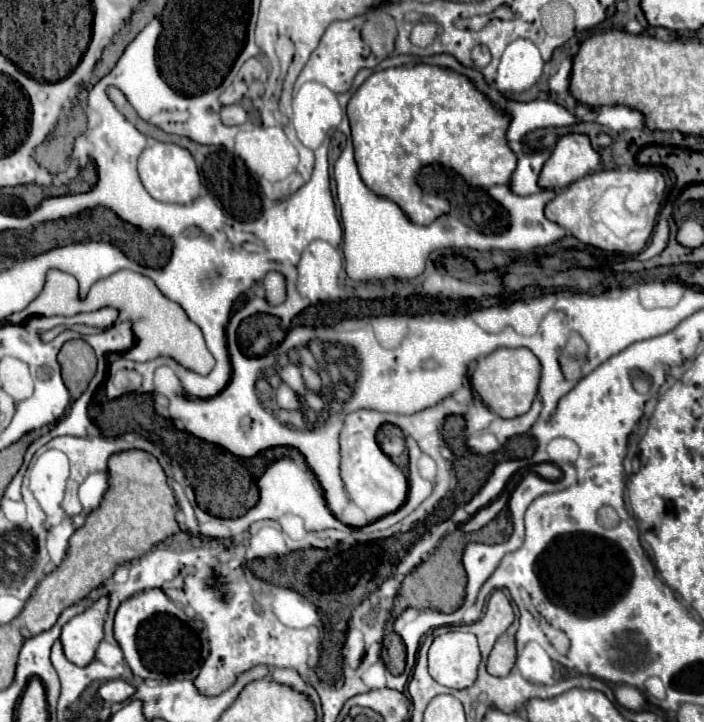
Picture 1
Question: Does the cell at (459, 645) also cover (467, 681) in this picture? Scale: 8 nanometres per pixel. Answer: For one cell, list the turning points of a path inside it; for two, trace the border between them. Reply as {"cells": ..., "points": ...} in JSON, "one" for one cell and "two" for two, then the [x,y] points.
{"cells":"one","points":[[449,672]]}

